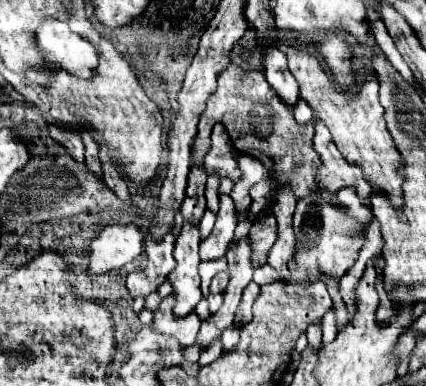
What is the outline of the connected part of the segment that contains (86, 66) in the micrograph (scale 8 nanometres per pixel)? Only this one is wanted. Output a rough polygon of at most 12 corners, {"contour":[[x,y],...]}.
{"contour":[[57,20],[37,28],[53,66],[89,78],[93,46]]}

